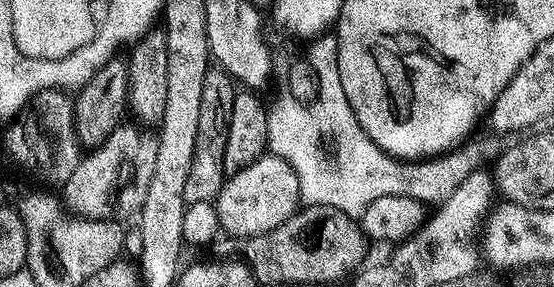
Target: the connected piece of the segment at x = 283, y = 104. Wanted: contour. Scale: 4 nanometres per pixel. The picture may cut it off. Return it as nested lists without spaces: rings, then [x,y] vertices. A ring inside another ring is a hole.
[[[323,34],[314,38],[310,45],[314,52],[322,52],[322,84],[324,92],[319,92],[315,103],[306,105],[294,101],[287,96],[281,96],[268,110],[267,138],[268,150],[277,158],[284,159],[298,176],[300,197],[307,205],[331,207],[336,211],[357,219],[379,197],[400,196],[416,198],[419,202],[439,206],[454,194],[467,176],[478,169],[487,167],[512,150],[519,143],[519,135],[514,133],[498,134],[488,132],[479,140],[469,139],[460,147],[451,149],[443,155],[435,155],[431,159],[402,160],[387,154],[378,145],[374,144],[358,122],[358,118],[350,108],[346,92],[342,89],[342,80],[338,73],[337,40],[335,35]]]

